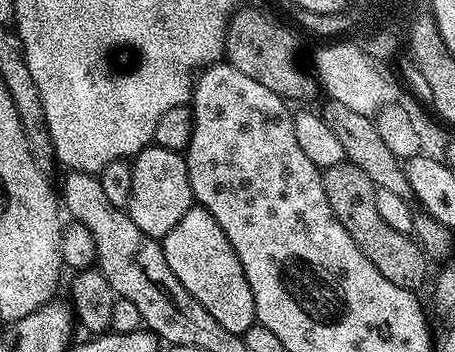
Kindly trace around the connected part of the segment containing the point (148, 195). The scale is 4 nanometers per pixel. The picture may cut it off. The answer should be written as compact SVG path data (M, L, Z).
M157 145L145 147L139 155L132 159L132 197L128 212L132 221L143 230L144 233L151 235L152 238L161 240L188 213L190 207L195 206L192 185L188 181L188 169L186 168L185 158L179 152L169 151Z

